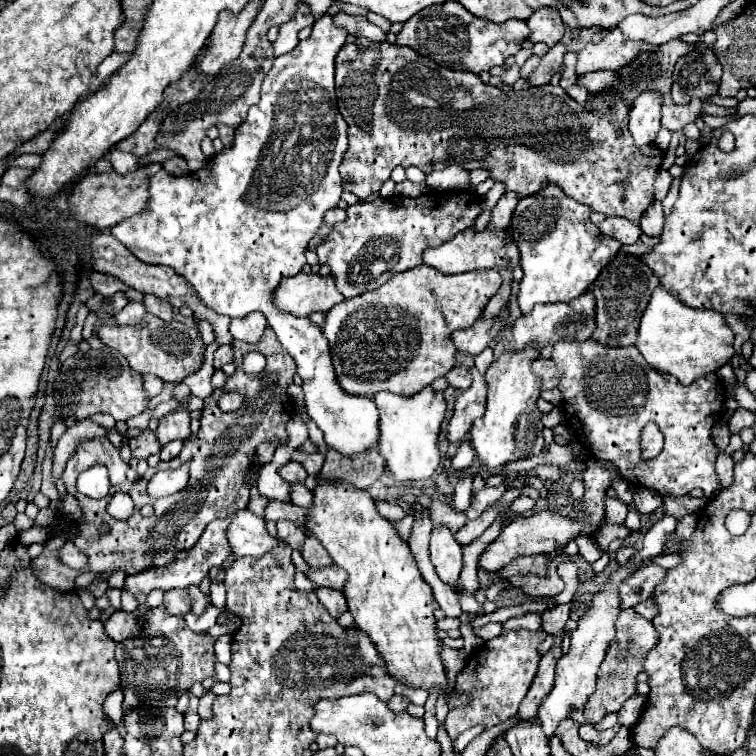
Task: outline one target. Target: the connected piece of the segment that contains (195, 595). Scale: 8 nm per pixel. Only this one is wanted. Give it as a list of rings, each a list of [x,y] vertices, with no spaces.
[[[190,585],[188,591],[190,591],[191,611],[198,615],[202,614],[210,603],[209,597],[204,595],[196,585]]]

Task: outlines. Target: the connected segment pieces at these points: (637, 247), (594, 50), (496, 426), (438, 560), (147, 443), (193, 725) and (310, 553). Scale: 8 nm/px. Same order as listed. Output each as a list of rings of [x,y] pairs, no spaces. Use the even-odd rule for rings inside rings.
[[[642,234],[634,245],[626,245],[620,251],[630,253],[630,255],[644,255],[644,253],[650,253],[654,245],[658,245],[658,243],[660,243],[658,237],[648,237],[648,235]]]
[[[612,29],[602,43],[588,43],[578,53],[578,75],[586,75],[590,71],[600,69],[622,69],[628,67],[642,51],[654,51],[656,45],[648,45],[644,41],[628,41],[620,29]]]
[[[526,345],[524,349],[506,349],[494,363],[488,367],[484,379],[488,383],[488,403],[486,415],[476,419],[470,429],[470,439],[476,451],[476,457],[484,463],[488,471],[500,471],[506,463],[538,455],[544,447],[542,437],[542,413],[536,407],[540,397],[540,377],[532,373],[532,363],[540,357],[536,345]]]
[[[434,527],[430,539],[430,559],[436,567],[438,577],[460,591],[460,569],[462,569],[462,547],[456,543],[454,533],[446,527]]]
[[[146,429],[146,431],[144,431],[140,437],[136,437],[136,439],[130,439],[128,445],[130,445],[132,457],[138,459],[138,461],[140,461],[140,459],[146,459],[146,457],[150,457],[150,455],[160,453],[160,443],[158,443],[154,431],[150,431],[150,429]]]
[[[190,697],[190,707],[186,711],[186,723],[184,723],[186,731],[198,731],[200,727],[200,717],[198,717],[198,697]]]
[[[308,537],[304,547],[302,547],[302,557],[310,567],[330,567],[334,561],[328,557],[326,549],[316,541],[316,537]]]

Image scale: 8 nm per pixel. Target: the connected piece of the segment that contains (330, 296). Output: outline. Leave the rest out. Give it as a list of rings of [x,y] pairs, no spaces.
[[[300,271],[294,277],[286,277],[274,293],[274,303],[278,309],[296,313],[298,317],[308,317],[314,311],[330,311],[334,305],[344,301],[342,293],[336,289],[334,275],[318,275]]]

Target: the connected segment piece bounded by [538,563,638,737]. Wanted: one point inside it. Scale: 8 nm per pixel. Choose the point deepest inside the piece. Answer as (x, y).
(575, 681)

